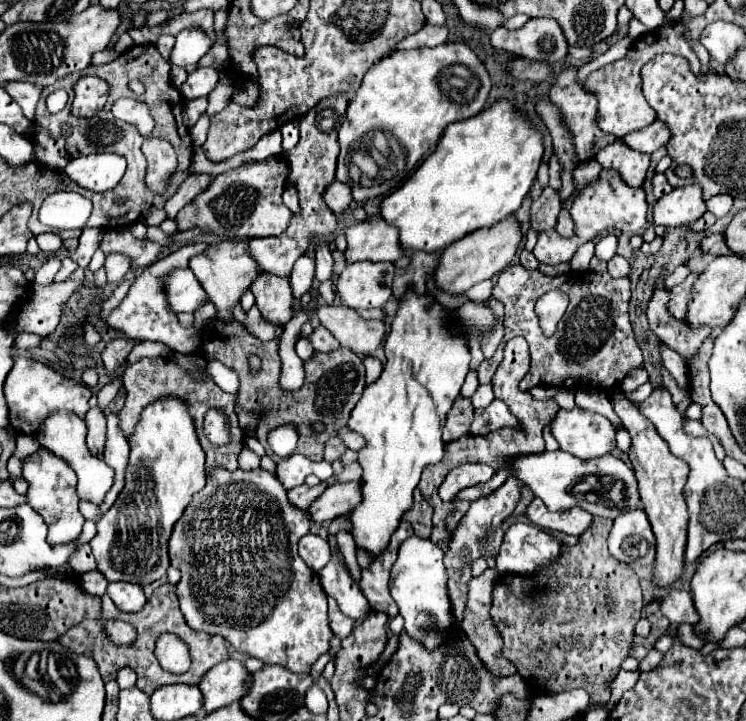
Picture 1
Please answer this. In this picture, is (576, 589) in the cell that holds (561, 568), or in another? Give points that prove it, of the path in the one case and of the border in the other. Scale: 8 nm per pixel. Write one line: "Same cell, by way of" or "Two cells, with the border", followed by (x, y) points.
Same cell, by way of (566, 579)

